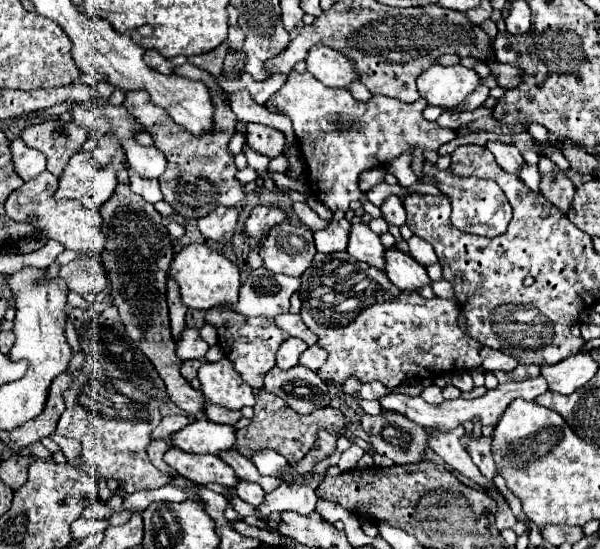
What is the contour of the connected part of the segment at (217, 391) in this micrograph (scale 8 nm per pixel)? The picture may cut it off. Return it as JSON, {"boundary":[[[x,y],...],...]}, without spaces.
{"boundary":[[[230,360],[206,362],[198,370],[202,392],[210,404],[224,406],[228,410],[242,410],[254,404],[252,388],[238,376]]]}

